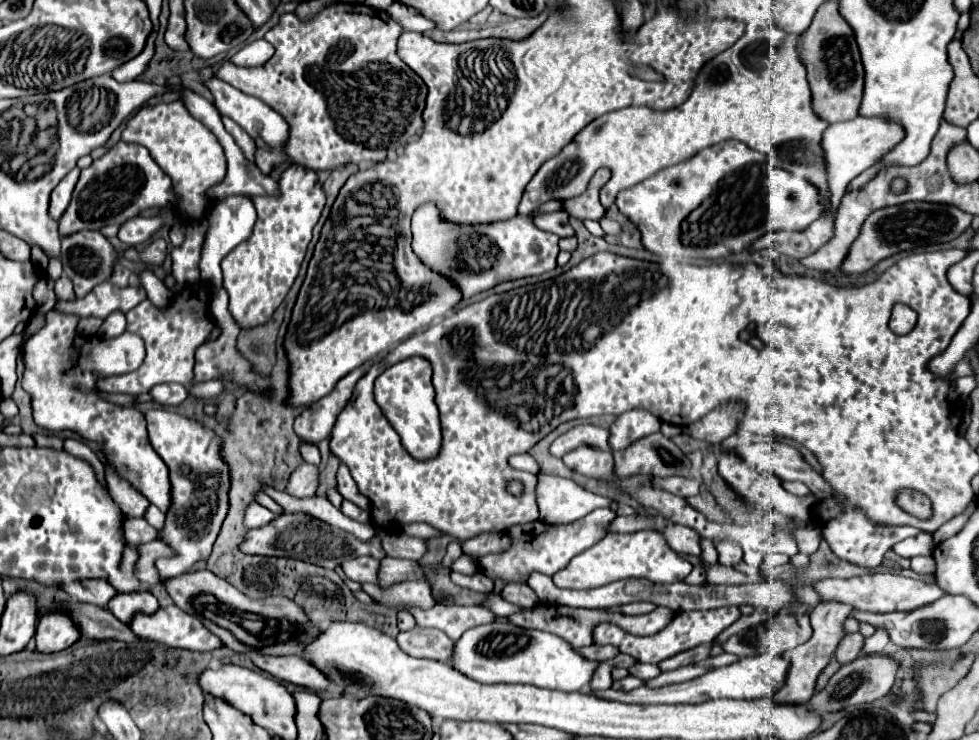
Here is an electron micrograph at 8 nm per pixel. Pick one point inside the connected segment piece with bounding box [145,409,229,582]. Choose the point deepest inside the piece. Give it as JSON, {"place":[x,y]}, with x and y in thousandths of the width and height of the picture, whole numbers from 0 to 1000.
{"place":[204,650]}

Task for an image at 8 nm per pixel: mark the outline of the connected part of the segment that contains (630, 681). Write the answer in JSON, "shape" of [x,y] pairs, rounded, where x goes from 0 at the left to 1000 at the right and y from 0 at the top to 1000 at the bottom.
{"shape":[[[640,914],[640,916],[636,916],[636,919],[630,919],[630,922],[626,922],[626,930],[630,930],[630,932],[647,932],[647,930],[651,930],[651,927],[657,927],[659,922],[655,922],[653,916],[649,916],[649,914]]]}

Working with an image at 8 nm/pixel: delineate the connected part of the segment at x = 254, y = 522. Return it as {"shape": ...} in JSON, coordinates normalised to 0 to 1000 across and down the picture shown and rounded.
{"shape":[[[258,678],[258,681],[252,681],[250,686],[250,695],[248,695],[248,708],[250,714],[265,714],[265,711],[271,711],[273,703],[279,703],[279,692],[273,689],[271,684]]]}

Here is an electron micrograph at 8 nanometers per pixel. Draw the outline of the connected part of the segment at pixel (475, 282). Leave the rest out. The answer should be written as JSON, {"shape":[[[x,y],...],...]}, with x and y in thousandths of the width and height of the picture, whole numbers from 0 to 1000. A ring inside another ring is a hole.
{"shape":[[[436,276],[424,286],[420,311],[422,338],[426,346],[430,346],[430,351],[442,365],[463,373],[473,395],[473,403],[499,392],[510,381],[549,373],[569,359],[571,322],[546,308],[544,297],[532,289],[499,305],[485,303],[483,308],[463,308],[463,303],[455,303],[450,292],[446,292],[446,281],[442,281],[442,276]]]}

